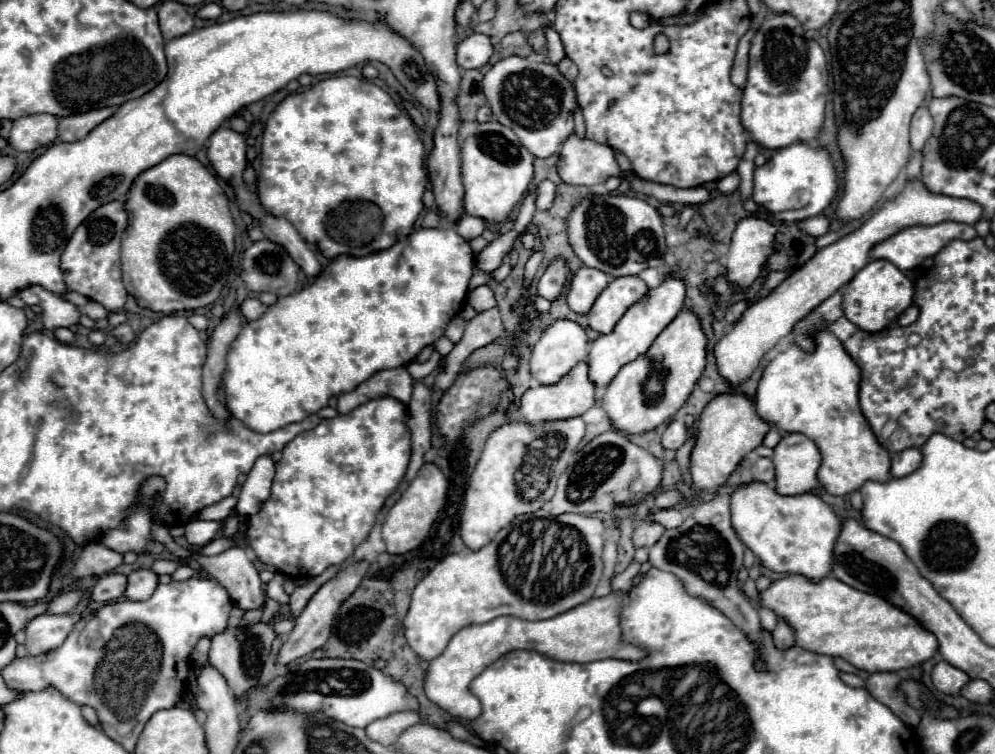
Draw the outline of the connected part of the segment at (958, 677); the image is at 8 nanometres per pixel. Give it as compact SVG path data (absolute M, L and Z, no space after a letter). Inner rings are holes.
M939 660L931 672L931 682L933 686L943 692L943 694L951 694L957 696L961 692L961 688L969 682L969 676L965 672L961 672L959 668Z

